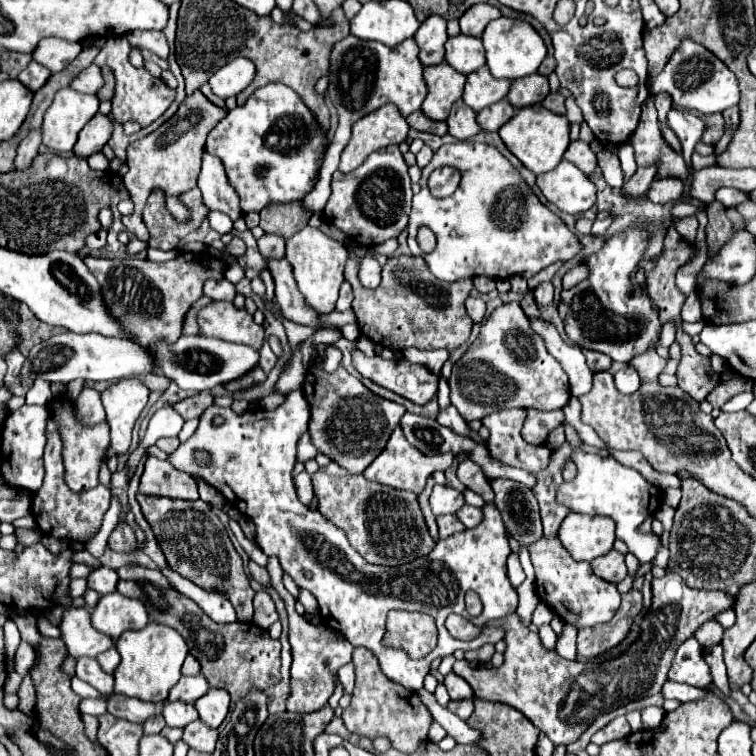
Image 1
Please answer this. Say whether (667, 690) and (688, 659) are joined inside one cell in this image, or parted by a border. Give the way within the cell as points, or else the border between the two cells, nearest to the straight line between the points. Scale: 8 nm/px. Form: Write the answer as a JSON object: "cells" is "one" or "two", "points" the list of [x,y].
{"cells":"two","points":[[668,680],[688,684],[690,686],[694,686],[700,689],[710,689]]}

